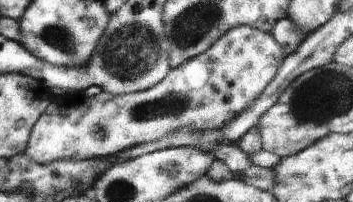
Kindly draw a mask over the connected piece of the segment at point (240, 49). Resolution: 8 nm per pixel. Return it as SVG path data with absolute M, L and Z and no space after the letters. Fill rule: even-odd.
M250 26L230 28L217 39L204 53L193 57L186 63L176 66L156 85L137 92L112 95L106 90L97 96L83 97L76 91L62 97L53 97L46 111L33 125L26 152L30 159L48 165L59 159L85 160L90 158L110 158L125 150L172 137L177 131L220 130L241 114L264 88L274 79L285 55L276 43L271 32L263 32Z

